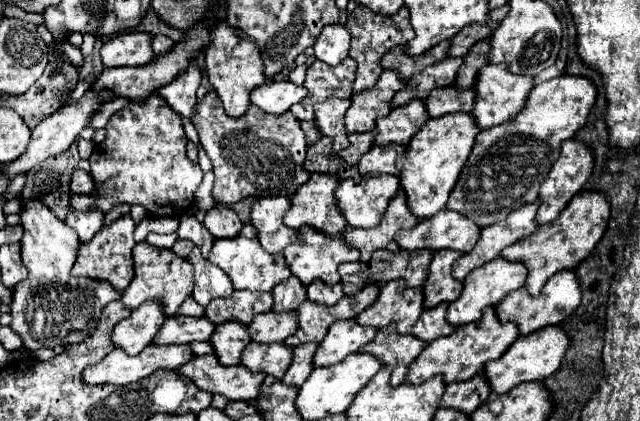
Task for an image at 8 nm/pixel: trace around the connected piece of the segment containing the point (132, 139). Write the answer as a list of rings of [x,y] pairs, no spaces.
[[[158,94],[142,102],[130,102],[110,118],[106,140],[90,156],[90,172],[96,180],[96,194],[70,194],[74,210],[100,208],[108,212],[112,206],[128,202],[142,204],[152,218],[188,212],[194,206],[194,192],[204,176],[198,162],[186,156],[186,134],[180,118]]]

